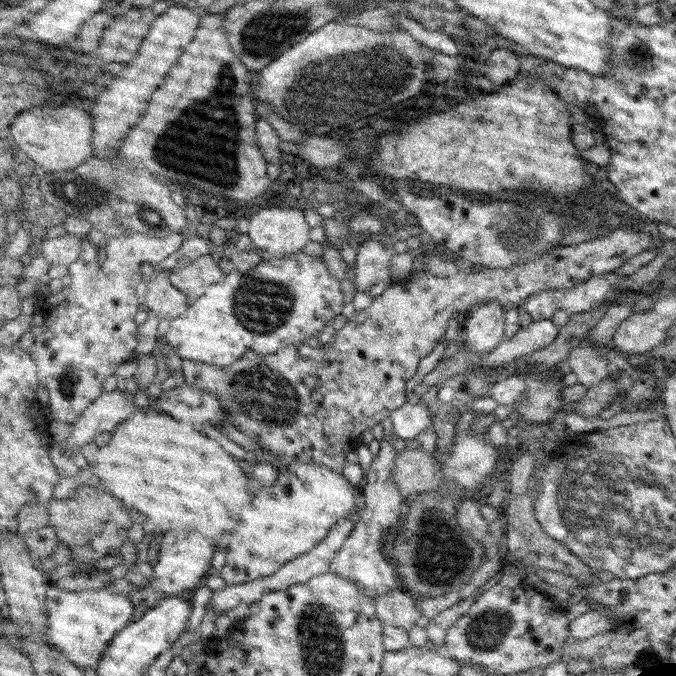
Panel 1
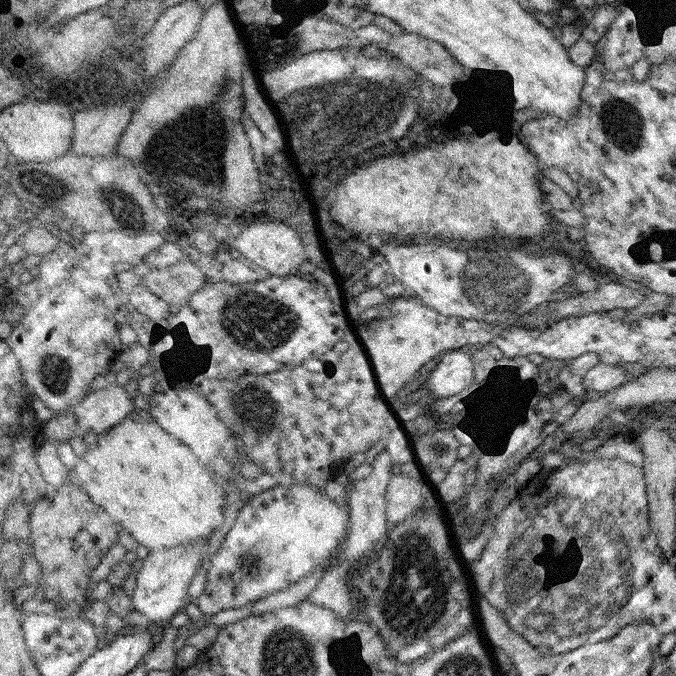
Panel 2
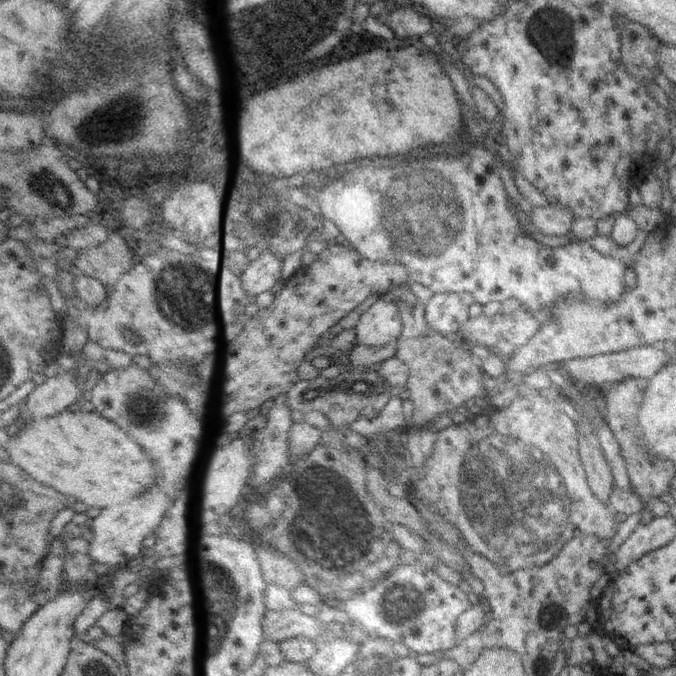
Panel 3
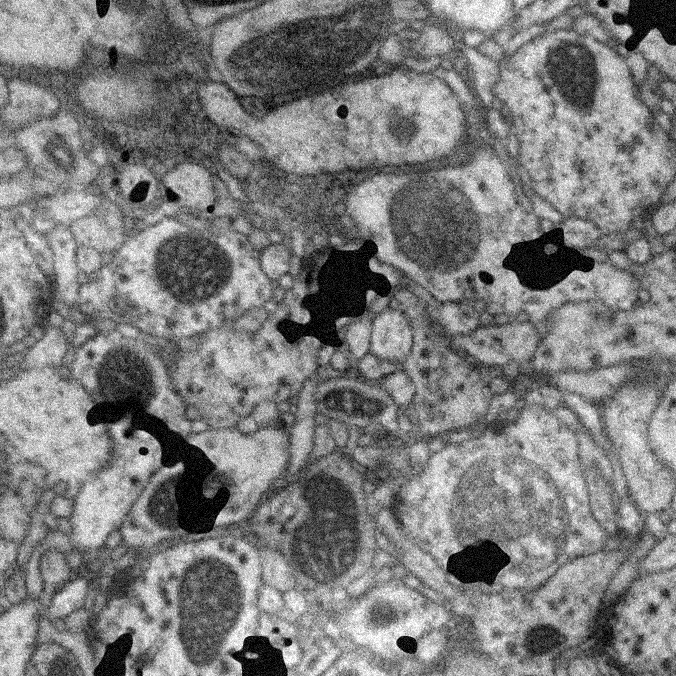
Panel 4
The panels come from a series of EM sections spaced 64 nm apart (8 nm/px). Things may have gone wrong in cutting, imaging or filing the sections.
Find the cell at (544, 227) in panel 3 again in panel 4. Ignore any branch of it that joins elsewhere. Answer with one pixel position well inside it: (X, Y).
(573, 233)

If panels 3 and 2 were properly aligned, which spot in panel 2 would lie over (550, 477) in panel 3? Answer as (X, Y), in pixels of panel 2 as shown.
(613, 542)

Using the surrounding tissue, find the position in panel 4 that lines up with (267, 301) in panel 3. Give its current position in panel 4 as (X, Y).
(286, 285)

